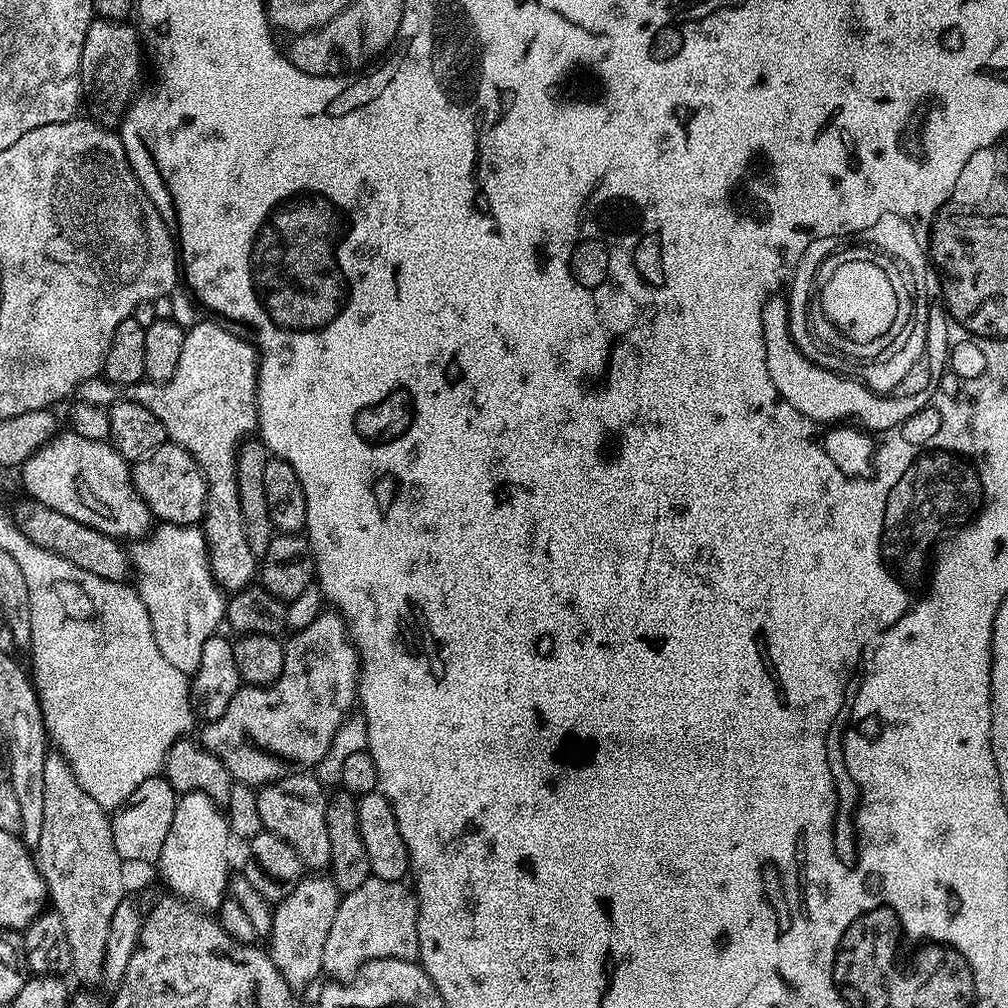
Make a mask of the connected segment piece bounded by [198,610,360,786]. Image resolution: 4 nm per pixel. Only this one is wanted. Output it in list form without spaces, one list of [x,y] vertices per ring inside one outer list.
[[[325,610],[310,626],[295,629],[284,644],[284,673],[273,684],[244,684],[230,698],[230,706],[222,718],[203,725],[199,743],[230,770],[233,781],[263,786],[287,776],[308,774],[322,762],[334,742],[339,727],[358,704],[360,656],[352,645],[339,612]]]

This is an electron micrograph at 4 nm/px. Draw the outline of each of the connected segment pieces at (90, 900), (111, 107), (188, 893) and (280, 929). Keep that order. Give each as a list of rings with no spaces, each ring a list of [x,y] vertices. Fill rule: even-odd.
[[[55,750],[49,751],[42,771],[46,781],[42,838],[38,838],[34,859],[48,887],[51,907],[62,918],[62,926],[66,926],[72,972],[88,983],[85,985],[92,986],[103,977],[110,918],[114,918],[118,902],[126,895],[125,865],[118,850],[114,850],[109,813],[78,786],[74,770],[70,770],[64,757]]]
[[[101,18],[93,19],[90,30],[86,30],[86,42],[82,46],[82,62],[80,63],[80,83],[83,95],[86,97],[86,104],[92,107],[91,119],[97,124],[105,126],[119,125],[124,119],[128,105],[141,91],[140,75],[146,72],[146,56],[142,51],[140,33],[135,27],[124,20],[106,20]]]
[[[185,792],[176,801],[174,822],[166,833],[166,843],[158,861],[160,876],[169,893],[201,910],[216,910],[226,898],[228,872],[228,817],[221,805],[204,792]]]
[[[308,874],[275,905],[272,913],[272,935],[270,955],[282,978],[292,987],[293,993],[301,994],[324,972],[322,950],[326,950],[326,938],[330,926],[334,926],[334,914],[342,893],[328,874]]]

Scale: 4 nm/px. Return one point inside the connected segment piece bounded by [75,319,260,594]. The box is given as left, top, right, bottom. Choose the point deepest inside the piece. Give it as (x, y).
(209, 408)

